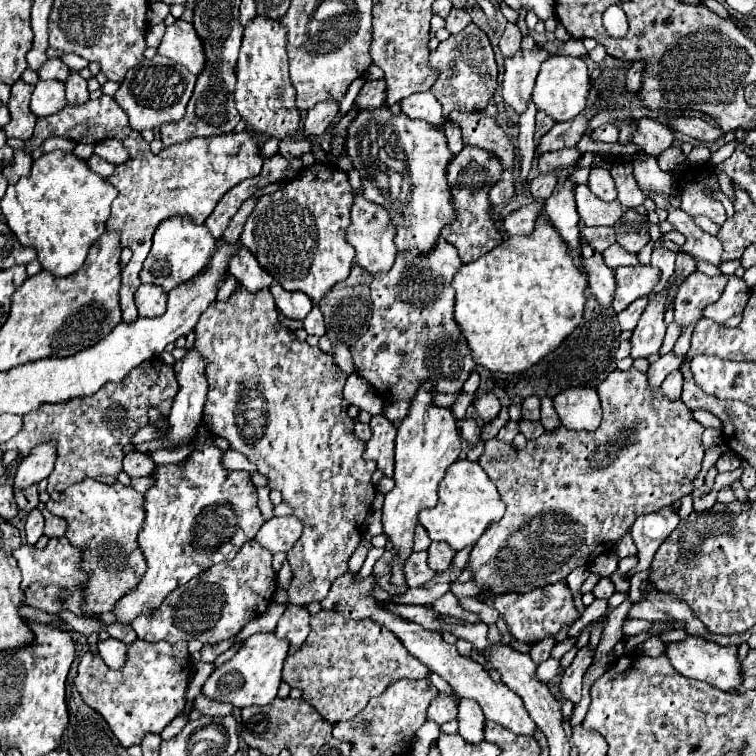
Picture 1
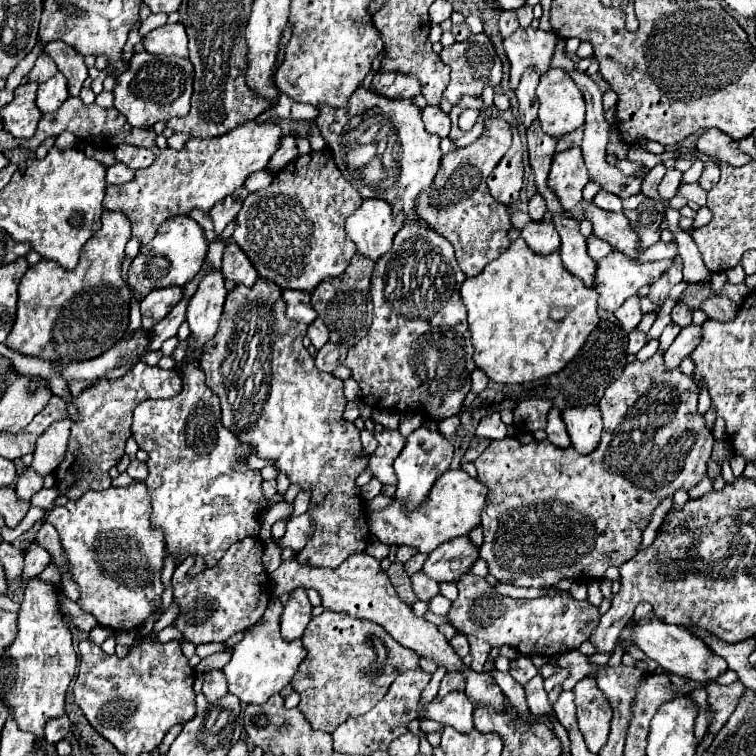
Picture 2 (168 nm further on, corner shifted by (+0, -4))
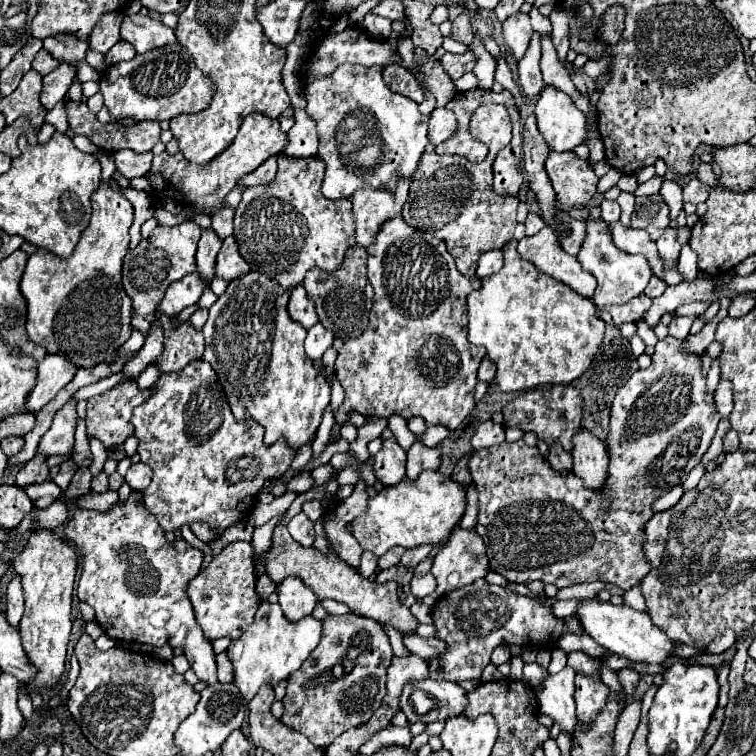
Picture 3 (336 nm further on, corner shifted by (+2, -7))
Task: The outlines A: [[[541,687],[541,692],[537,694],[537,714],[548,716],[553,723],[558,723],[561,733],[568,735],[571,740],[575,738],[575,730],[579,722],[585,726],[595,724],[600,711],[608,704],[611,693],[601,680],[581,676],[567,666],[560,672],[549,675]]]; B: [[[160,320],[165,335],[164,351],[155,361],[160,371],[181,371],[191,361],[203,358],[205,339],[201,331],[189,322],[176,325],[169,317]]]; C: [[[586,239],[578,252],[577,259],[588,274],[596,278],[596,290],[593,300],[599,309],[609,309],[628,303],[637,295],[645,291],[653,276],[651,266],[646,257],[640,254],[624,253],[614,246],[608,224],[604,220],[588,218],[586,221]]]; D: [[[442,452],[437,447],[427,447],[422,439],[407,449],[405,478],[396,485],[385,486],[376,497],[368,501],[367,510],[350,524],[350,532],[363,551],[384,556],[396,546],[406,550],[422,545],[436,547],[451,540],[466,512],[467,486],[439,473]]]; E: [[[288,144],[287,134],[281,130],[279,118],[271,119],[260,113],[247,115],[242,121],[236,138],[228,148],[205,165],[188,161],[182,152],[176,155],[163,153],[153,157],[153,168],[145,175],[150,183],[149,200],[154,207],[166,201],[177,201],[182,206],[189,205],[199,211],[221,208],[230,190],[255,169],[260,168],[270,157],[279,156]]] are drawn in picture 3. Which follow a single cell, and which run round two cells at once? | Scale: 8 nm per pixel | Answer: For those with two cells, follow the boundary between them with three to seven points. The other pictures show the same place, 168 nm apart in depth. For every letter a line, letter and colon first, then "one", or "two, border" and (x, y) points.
A: two, border (576, 673), (574, 675), (573, 696), (578, 722)
B: one
C: one
D: two, border (437, 470), (426, 469), (413, 480), (404, 478)
E: one

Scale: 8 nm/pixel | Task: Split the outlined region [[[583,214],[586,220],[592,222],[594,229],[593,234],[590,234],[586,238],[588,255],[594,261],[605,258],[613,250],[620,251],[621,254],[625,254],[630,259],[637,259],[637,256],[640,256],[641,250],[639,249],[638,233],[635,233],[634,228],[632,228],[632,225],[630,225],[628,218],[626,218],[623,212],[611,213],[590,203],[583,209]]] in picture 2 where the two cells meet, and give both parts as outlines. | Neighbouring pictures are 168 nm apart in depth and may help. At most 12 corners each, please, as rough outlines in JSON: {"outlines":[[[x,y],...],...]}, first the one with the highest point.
{"outlines":[[[590,203],[583,216],[593,233],[630,259],[639,236],[623,212]],[[594,233],[586,238],[588,255],[594,261],[613,252],[612,246]]]}

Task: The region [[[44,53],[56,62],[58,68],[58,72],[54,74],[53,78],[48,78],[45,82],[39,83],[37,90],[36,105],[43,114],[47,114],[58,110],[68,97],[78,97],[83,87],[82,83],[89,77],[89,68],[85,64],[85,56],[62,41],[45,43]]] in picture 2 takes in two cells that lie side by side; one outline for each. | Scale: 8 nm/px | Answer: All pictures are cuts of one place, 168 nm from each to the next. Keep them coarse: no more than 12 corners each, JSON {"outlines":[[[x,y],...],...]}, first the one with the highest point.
{"outlines":[[[62,41],[44,53],[64,74],[69,97],[89,77],[85,56]],[[61,71],[39,83],[36,105],[54,112],[69,97]]]}

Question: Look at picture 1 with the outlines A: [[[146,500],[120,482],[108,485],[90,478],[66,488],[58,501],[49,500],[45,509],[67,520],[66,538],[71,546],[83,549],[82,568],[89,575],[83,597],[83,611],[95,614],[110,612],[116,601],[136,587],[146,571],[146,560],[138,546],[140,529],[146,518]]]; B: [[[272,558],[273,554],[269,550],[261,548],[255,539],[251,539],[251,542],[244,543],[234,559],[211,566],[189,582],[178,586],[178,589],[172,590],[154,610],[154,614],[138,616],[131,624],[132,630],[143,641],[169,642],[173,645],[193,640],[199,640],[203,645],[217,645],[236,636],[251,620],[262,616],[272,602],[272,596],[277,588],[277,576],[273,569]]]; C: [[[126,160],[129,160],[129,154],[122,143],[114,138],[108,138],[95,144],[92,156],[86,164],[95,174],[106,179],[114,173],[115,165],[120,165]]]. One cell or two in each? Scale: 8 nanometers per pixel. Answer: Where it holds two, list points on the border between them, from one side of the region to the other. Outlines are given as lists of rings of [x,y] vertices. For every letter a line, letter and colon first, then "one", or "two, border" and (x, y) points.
A: one
B: one
C: two, border (92, 153), (104, 159), (115, 164)

